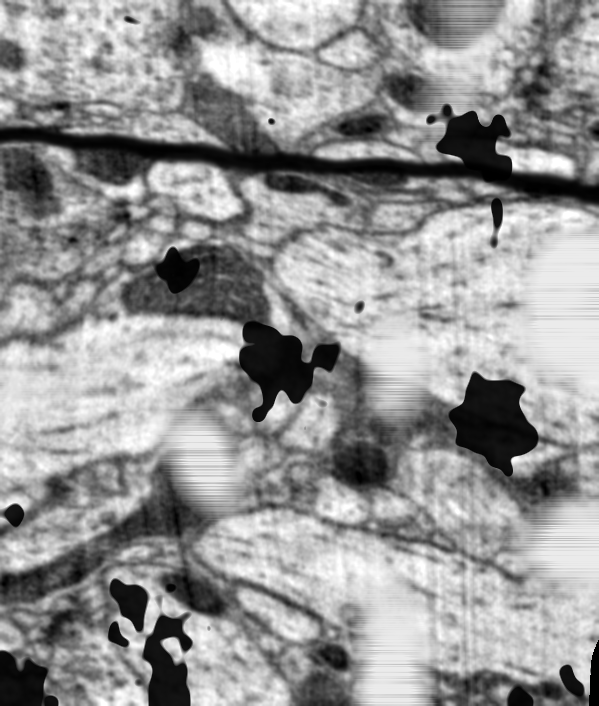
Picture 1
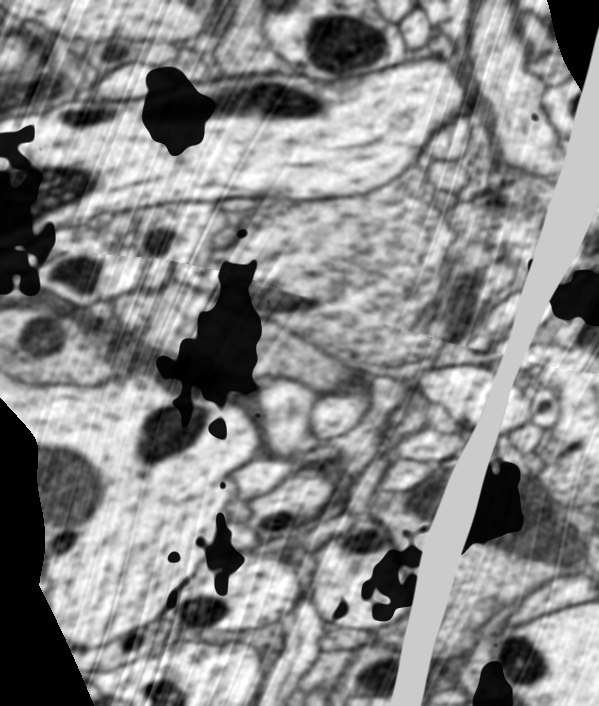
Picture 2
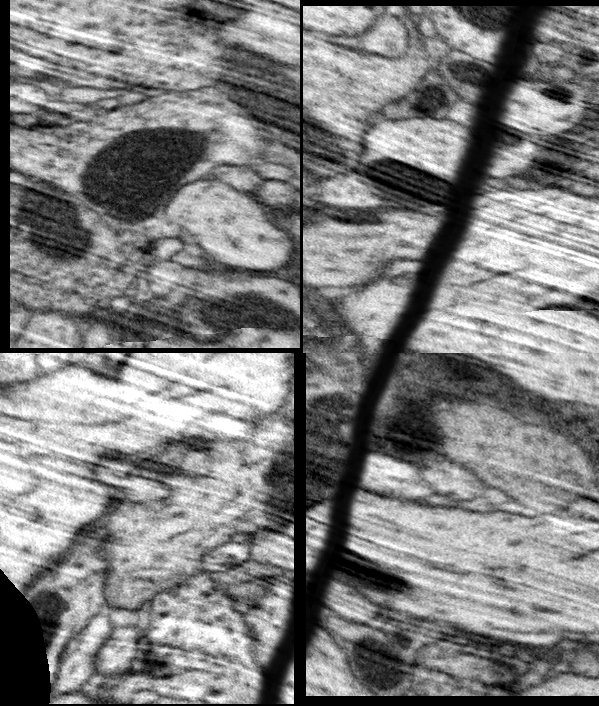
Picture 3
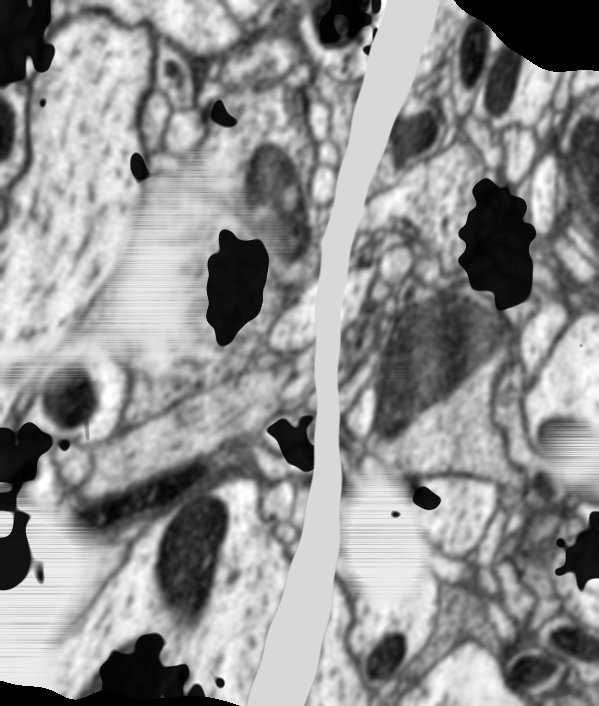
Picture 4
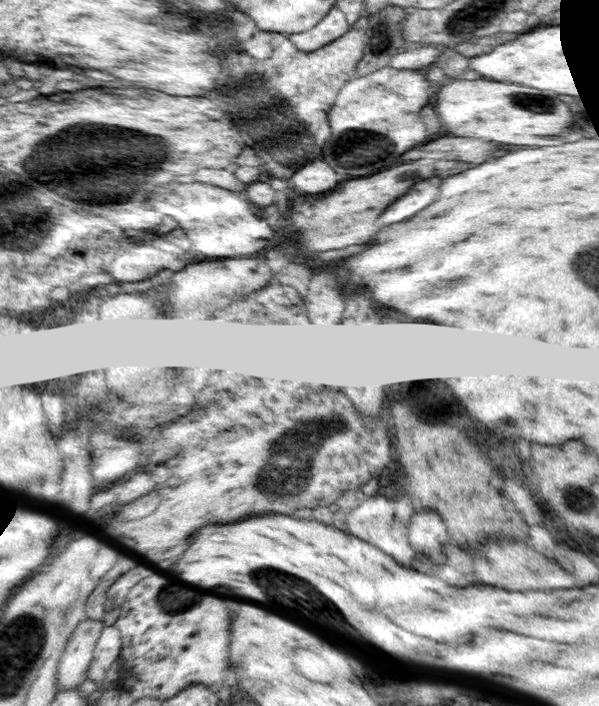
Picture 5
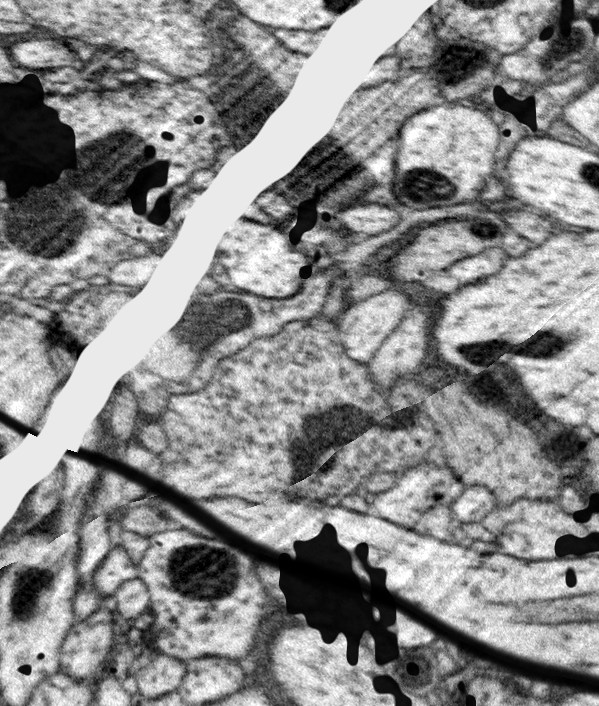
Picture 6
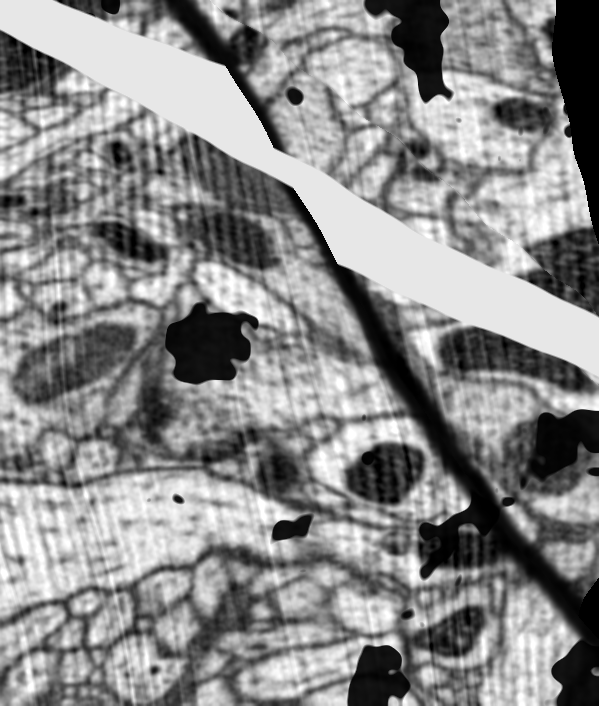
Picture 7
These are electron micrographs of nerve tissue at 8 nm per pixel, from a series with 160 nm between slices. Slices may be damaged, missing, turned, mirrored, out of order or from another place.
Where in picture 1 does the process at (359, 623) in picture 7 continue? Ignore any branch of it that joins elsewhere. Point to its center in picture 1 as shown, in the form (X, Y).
(291, 623)

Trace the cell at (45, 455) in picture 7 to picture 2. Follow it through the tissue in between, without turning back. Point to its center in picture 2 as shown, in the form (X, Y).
(451, 176)

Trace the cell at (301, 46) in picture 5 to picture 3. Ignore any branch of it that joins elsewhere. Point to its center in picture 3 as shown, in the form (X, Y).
(391, 38)

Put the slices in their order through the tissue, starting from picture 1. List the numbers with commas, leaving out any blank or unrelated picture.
1, 3, 5, 6, 2, 4, 7

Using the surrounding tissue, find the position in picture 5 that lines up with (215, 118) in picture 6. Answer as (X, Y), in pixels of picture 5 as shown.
(221, 131)

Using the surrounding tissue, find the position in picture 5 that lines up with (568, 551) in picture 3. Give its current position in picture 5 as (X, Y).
(547, 638)

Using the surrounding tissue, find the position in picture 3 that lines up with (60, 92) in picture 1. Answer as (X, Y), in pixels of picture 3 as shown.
(77, 80)

